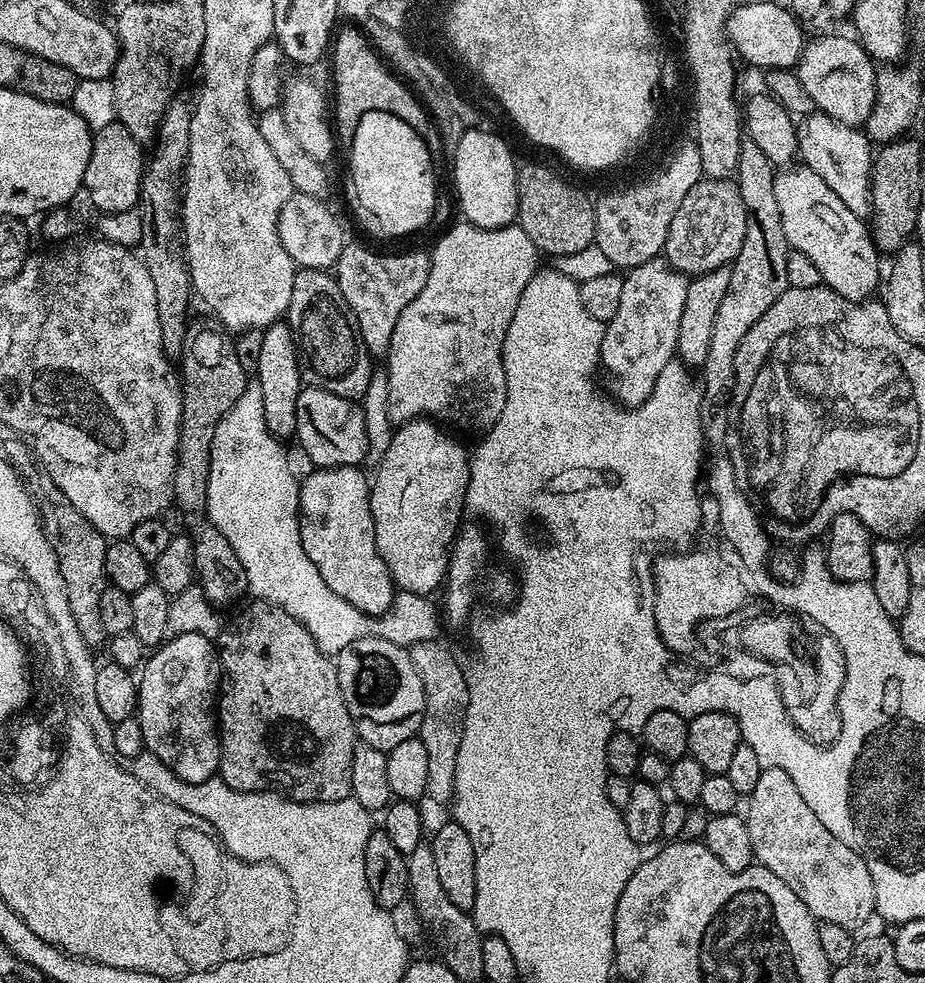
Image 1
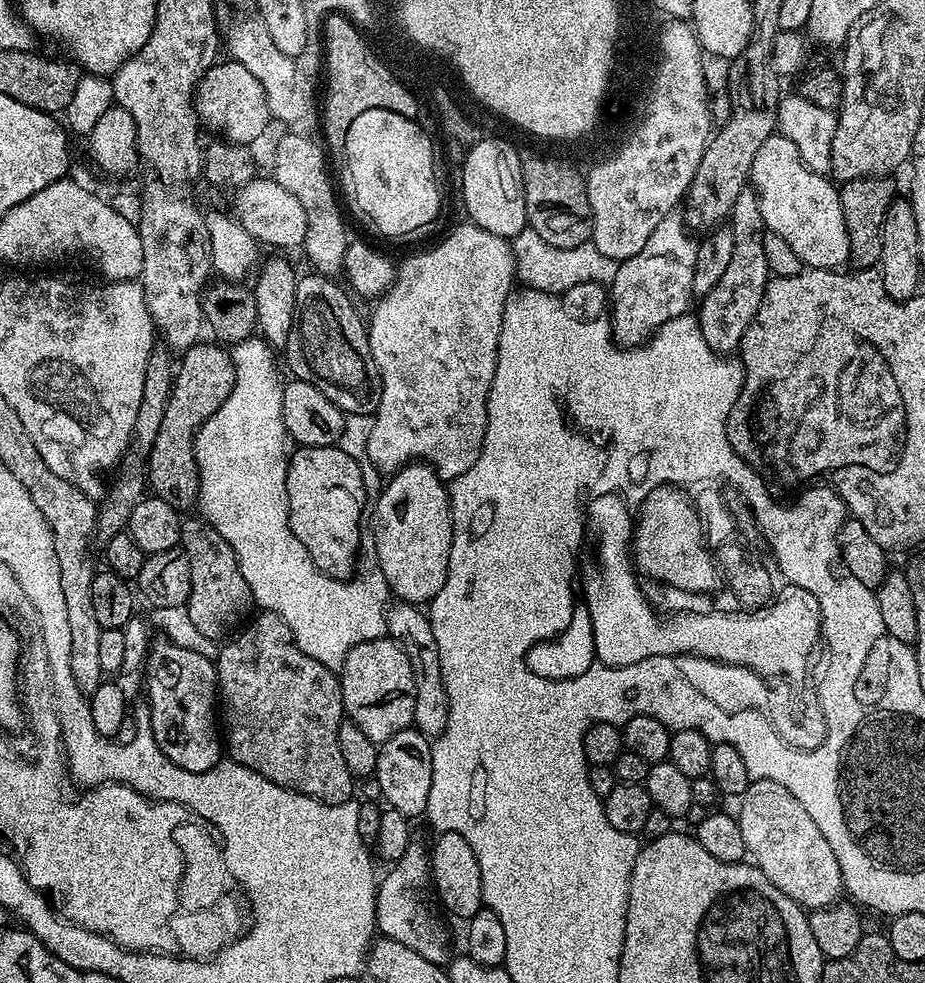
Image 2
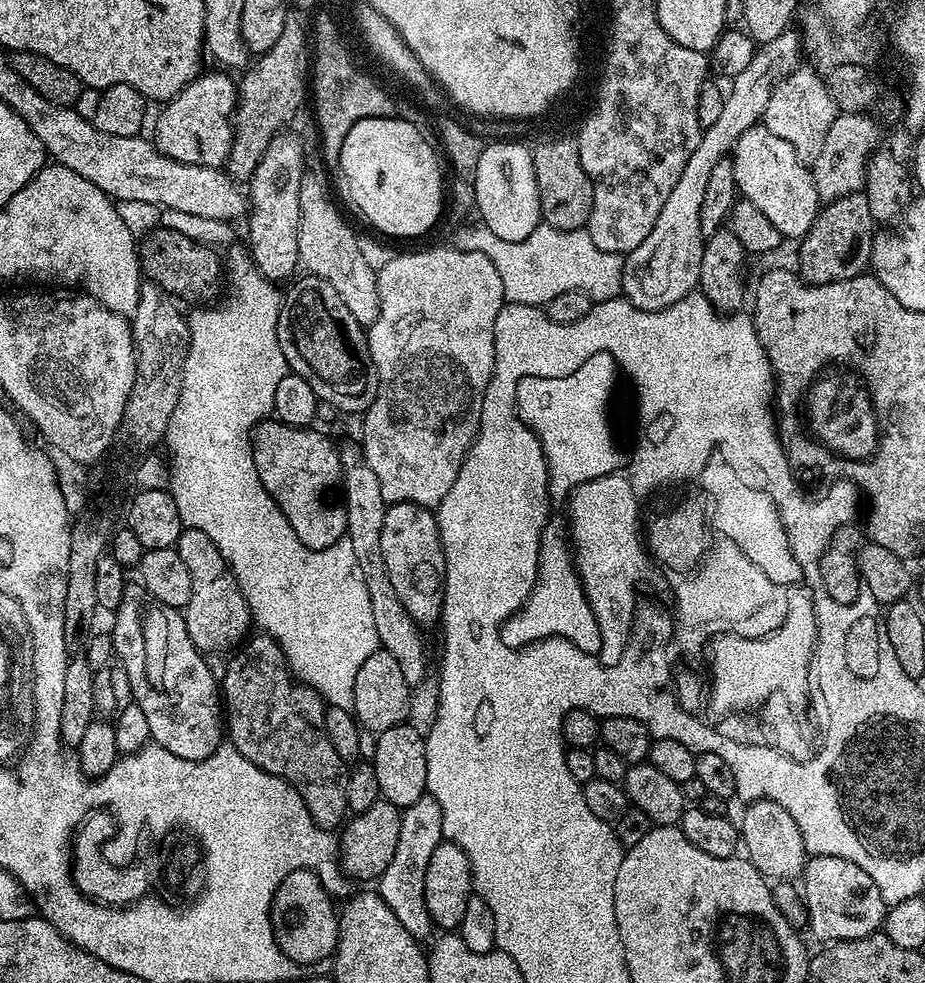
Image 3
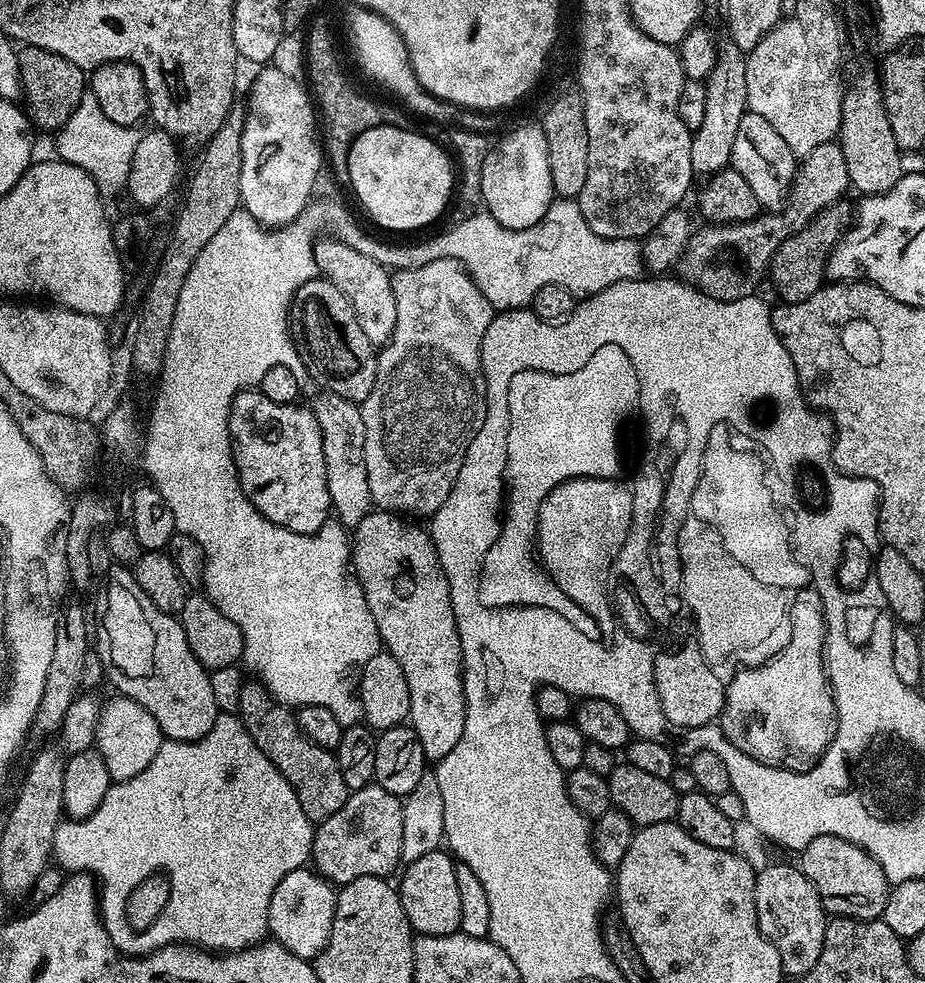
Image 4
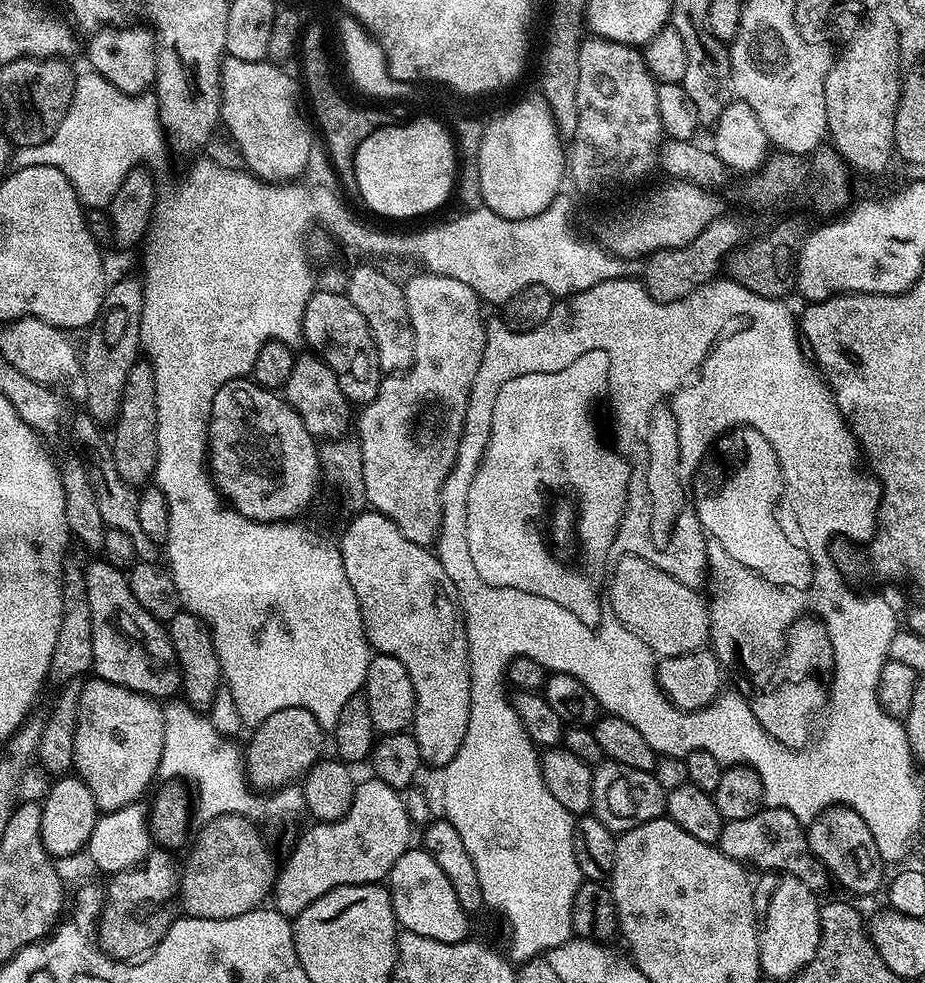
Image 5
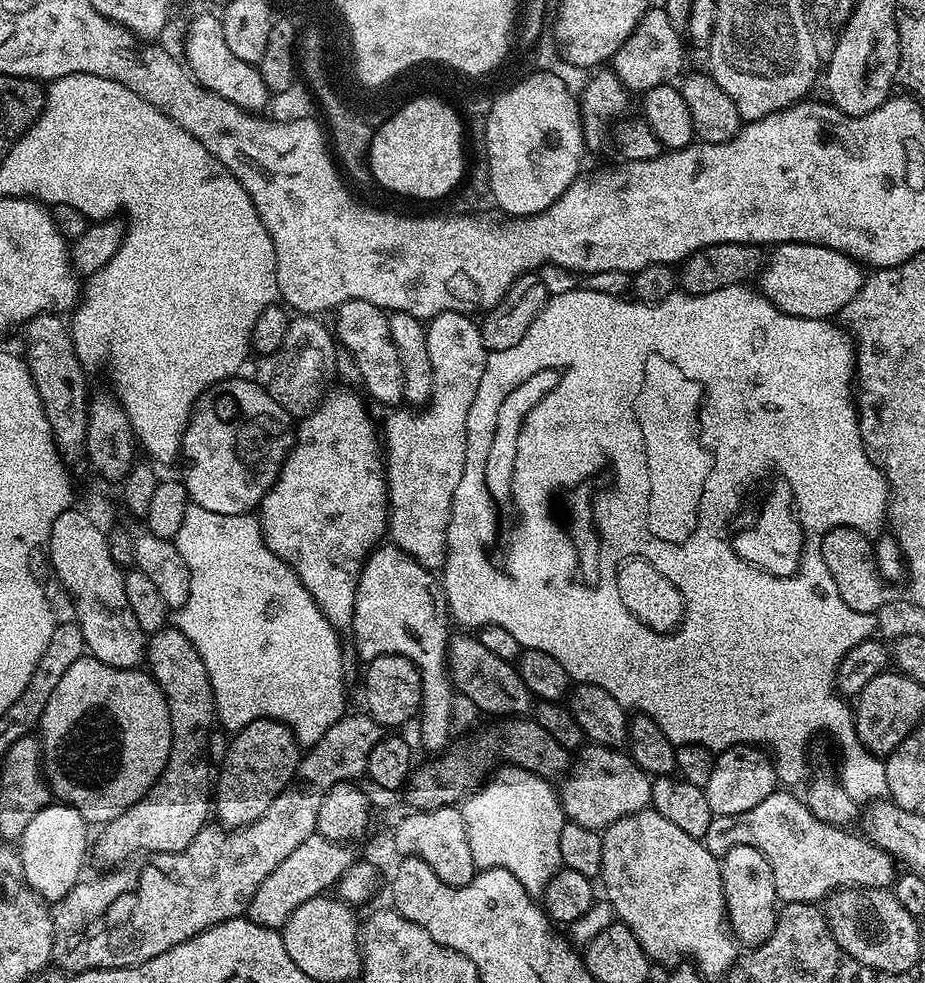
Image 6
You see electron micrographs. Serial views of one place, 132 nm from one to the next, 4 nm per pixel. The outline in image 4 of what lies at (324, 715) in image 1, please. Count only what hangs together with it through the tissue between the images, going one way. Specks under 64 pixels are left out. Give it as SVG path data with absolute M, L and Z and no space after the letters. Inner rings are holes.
M259 682L241 683L241 698L238 718L244 723L244 729L250 738L274 762L274 766L290 782L294 794L298 794L298 802L306 814L306 818L319 822L330 818L348 800L350 795L346 782L342 782L342 770L338 770L335 755L329 749L315 744L301 732L296 725L296 717L283 704L272 699L267 689Z

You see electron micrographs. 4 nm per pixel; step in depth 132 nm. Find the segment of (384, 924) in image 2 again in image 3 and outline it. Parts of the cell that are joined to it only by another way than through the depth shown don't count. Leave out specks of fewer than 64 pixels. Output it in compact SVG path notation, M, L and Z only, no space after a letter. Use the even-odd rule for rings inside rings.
M425 795L417 802L401 811L397 849L390 865L377 881L376 890L390 910L398 917L398 922L419 940L426 940L434 925L425 906L426 871L430 866L431 855L443 843L442 810L436 799Z

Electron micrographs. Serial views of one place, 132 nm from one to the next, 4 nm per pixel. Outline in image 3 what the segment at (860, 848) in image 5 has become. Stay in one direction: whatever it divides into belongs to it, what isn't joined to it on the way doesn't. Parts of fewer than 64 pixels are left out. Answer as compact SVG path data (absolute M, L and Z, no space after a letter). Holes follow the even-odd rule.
M812 856L805 863L802 873L802 901L806 909L806 923L820 942L853 940L863 936L871 936L883 925L886 905L878 886L874 886L874 878L862 870L862 866L854 866L854 862L846 862L846 858L833 856Z

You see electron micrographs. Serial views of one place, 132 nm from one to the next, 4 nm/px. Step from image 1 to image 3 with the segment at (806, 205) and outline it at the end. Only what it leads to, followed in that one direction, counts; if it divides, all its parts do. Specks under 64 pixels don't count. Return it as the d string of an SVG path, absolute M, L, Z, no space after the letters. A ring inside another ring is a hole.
M757 126L746 130L746 134L738 138L730 159L734 166L737 193L743 199L754 202L754 206L758 206L758 210L762 210L762 214L766 214L766 218L778 226L781 237L803 238L816 221L822 201L811 167L801 162L798 154L794 154L794 146L778 138L778 134L770 134L768 128Z

